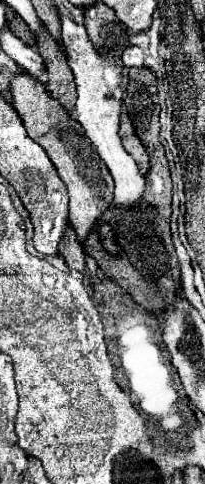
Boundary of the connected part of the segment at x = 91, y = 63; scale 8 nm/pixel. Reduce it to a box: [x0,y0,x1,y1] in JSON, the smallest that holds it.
[61,17,147,207]

